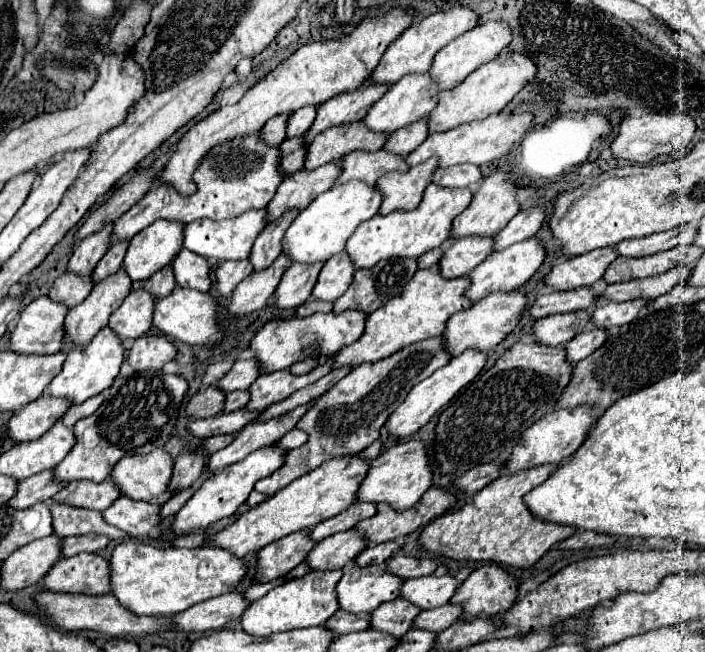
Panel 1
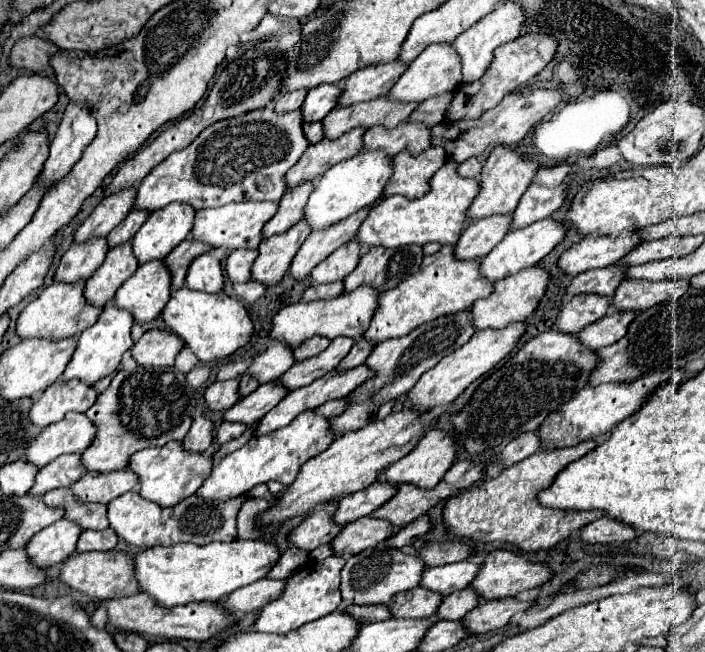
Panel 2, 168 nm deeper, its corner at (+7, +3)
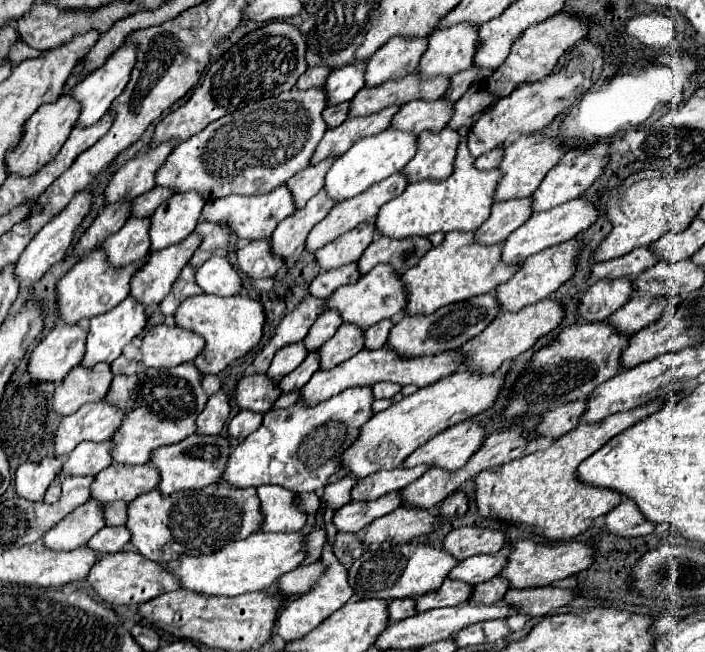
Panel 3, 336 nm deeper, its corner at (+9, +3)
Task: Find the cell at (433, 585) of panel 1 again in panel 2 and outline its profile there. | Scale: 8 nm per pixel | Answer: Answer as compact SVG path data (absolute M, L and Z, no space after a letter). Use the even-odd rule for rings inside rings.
M464 560L464 562L454 562L448 566L428 568L424 572L422 586L432 590L432 592L448 596L456 590L468 588L468 584L476 578L478 570L480 570L480 564L476 564L474 560Z

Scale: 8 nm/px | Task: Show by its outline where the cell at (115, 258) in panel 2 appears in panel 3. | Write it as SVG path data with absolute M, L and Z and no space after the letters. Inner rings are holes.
M128 218L114 236L108 236L108 240L104 240L102 250L106 254L106 260L114 268L124 268L138 260L144 260L150 248L148 228L150 218Z

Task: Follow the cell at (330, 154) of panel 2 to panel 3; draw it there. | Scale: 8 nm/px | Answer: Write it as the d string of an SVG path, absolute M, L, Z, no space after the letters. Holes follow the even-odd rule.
M384 108L382 112L376 112L374 116L364 116L358 120L346 120L338 128L328 130L324 134L324 138L320 140L320 144L316 146L310 164L314 166L314 164L318 164L330 156L338 158L348 148L352 148L358 140L386 130L390 126L390 116L394 116L394 112L398 112L398 108Z

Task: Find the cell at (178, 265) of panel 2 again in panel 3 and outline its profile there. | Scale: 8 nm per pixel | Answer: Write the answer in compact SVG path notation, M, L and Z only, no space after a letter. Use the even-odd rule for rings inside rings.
M200 222L194 232L200 236L202 242L188 262L192 268L202 266L214 254L226 256L230 250L234 250L234 244L238 242L236 236L230 236L230 232L226 232L226 228L218 228L218 224Z

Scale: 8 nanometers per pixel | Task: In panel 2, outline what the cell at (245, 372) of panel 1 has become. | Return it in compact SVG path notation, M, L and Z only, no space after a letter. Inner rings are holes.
M272 344L264 354L256 356L248 368L248 372L258 380L258 382L274 382L280 378L280 374L284 374L288 368L292 368L294 364L294 356L292 356L292 348L288 348L288 344Z

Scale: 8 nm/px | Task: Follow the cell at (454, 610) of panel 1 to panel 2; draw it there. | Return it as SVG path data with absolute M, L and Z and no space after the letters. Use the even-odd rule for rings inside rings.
M464 588L460 592L454 592L454 594L444 596L444 602L440 604L440 608L438 608L436 614L442 620L462 620L472 608L478 606L480 600L482 598L474 590Z

